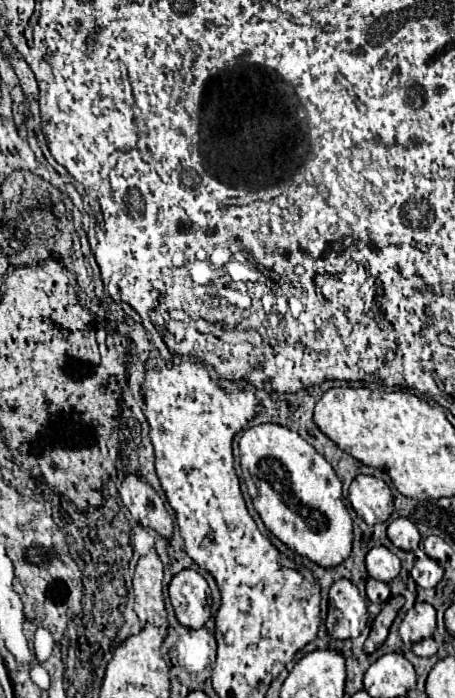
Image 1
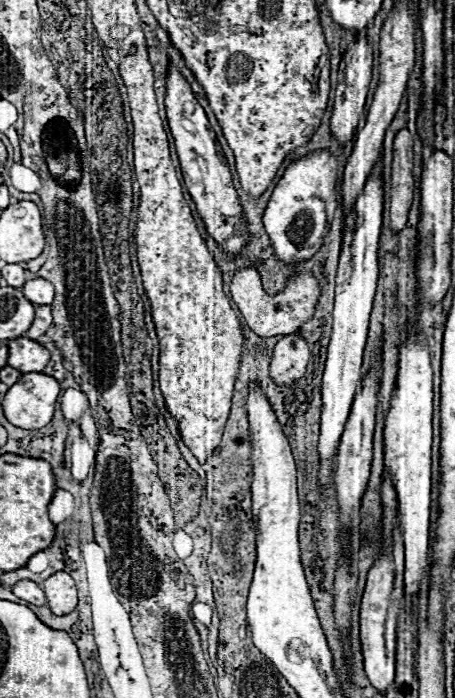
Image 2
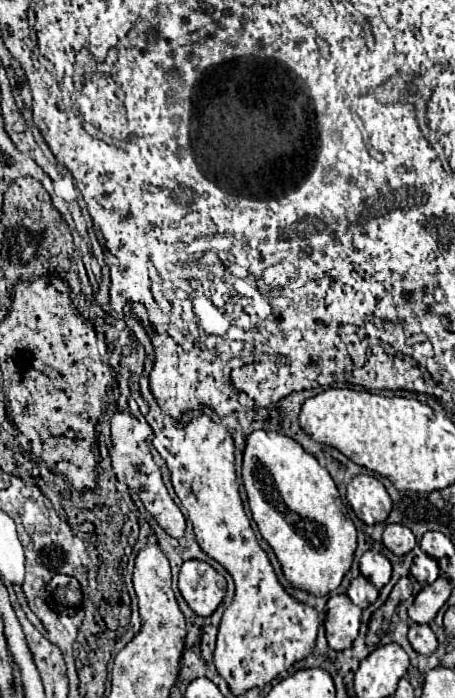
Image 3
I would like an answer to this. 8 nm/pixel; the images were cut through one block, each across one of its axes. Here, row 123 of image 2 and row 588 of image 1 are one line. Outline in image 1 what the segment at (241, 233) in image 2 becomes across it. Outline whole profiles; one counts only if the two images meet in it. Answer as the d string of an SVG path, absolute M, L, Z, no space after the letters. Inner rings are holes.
M182 570L172 578L168 592L178 622L186 628L202 628L210 618L208 582L196 570Z

